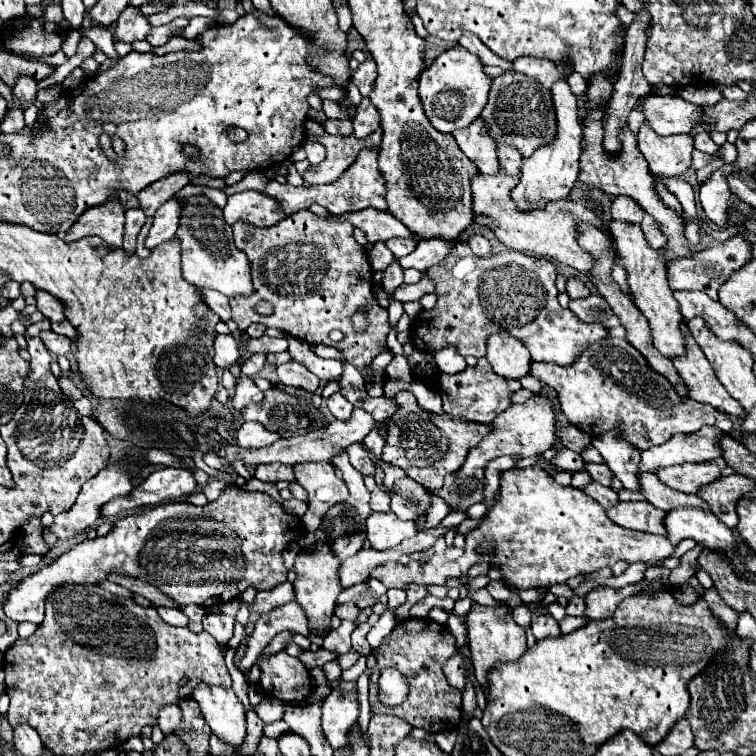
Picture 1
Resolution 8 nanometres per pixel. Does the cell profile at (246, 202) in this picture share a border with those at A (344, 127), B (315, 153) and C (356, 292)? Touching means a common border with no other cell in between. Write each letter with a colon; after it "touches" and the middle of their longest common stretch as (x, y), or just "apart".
A: apart
B: apart
C: touches (259, 226)

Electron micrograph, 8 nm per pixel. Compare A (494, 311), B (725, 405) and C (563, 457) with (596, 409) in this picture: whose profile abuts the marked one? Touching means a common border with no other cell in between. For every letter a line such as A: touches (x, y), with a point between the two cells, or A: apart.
A: touches (573, 358)
B: touches (711, 405)
C: apart

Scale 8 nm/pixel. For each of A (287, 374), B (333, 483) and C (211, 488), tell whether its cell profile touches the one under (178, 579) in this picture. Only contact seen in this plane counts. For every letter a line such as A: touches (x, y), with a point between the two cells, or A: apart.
A: apart
B: touches (302, 524)
C: touches (220, 493)

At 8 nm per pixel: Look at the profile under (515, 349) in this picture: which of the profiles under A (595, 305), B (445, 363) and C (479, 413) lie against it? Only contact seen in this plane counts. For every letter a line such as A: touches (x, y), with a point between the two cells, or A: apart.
A: apart
B: apart
C: touches (496, 372)

